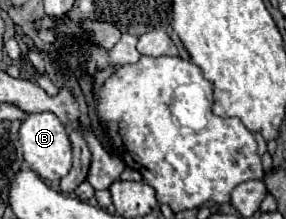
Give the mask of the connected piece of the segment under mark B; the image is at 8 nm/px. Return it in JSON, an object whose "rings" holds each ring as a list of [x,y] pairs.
{"rings":[[[40,112],[40,114],[28,114],[28,118],[22,122],[20,132],[18,132],[20,144],[22,144],[22,154],[24,160],[28,162],[28,166],[32,170],[38,172],[40,178],[44,180],[62,180],[70,168],[72,168],[72,148],[70,148],[70,140],[66,134],[64,124],[58,120],[58,116],[54,116],[52,112]]]}

